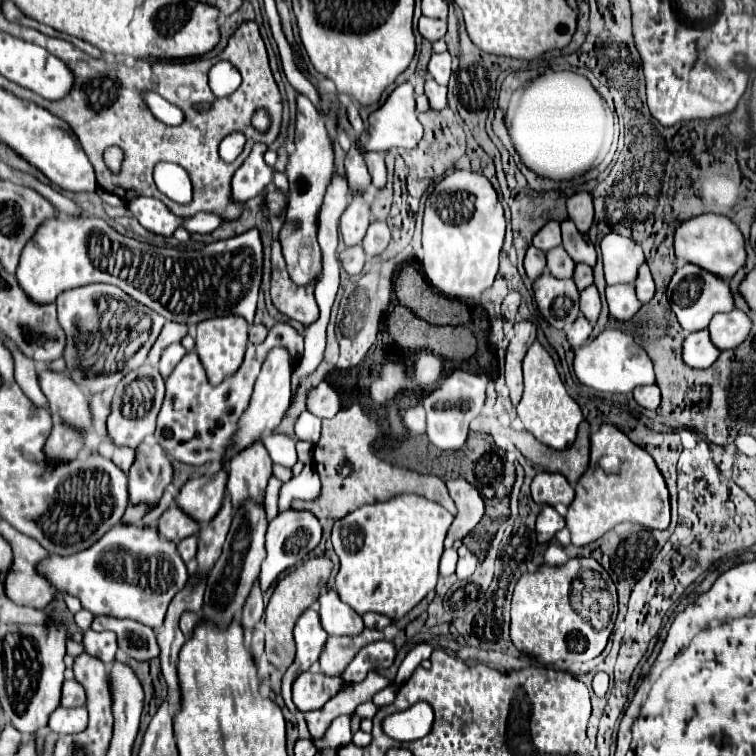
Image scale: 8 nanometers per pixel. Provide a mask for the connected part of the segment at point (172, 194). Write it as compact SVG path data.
M158 163L154 167L154 183L172 201L188 203L192 199L192 183L190 183L190 177L188 177L188 173L180 165L174 165L174 163Z

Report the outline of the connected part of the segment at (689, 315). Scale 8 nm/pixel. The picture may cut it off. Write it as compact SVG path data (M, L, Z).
M680 263L680 267L676 269L676 273L668 285L666 295L668 295L672 311L676 313L682 329L688 333L706 329L710 325L710 319L716 313L728 313L734 309L734 297L730 291L730 283L726 279L714 277L714 273L706 273L704 269L698 269L698 265L690 265L690 263Z

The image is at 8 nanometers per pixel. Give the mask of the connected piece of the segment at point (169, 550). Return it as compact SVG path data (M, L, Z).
M118 523L82 553L70 557L48 555L38 563L36 571L56 591L78 597L82 607L92 615L134 619L152 629L162 625L168 603L188 581L188 571L176 543L160 539L154 525L138 527L124 523Z

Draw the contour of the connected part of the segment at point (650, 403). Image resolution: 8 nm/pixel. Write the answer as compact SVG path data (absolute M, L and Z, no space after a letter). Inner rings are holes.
M646 385L646 387L636 387L634 389L634 399L638 405L646 409L658 409L660 405L660 389L656 385Z

